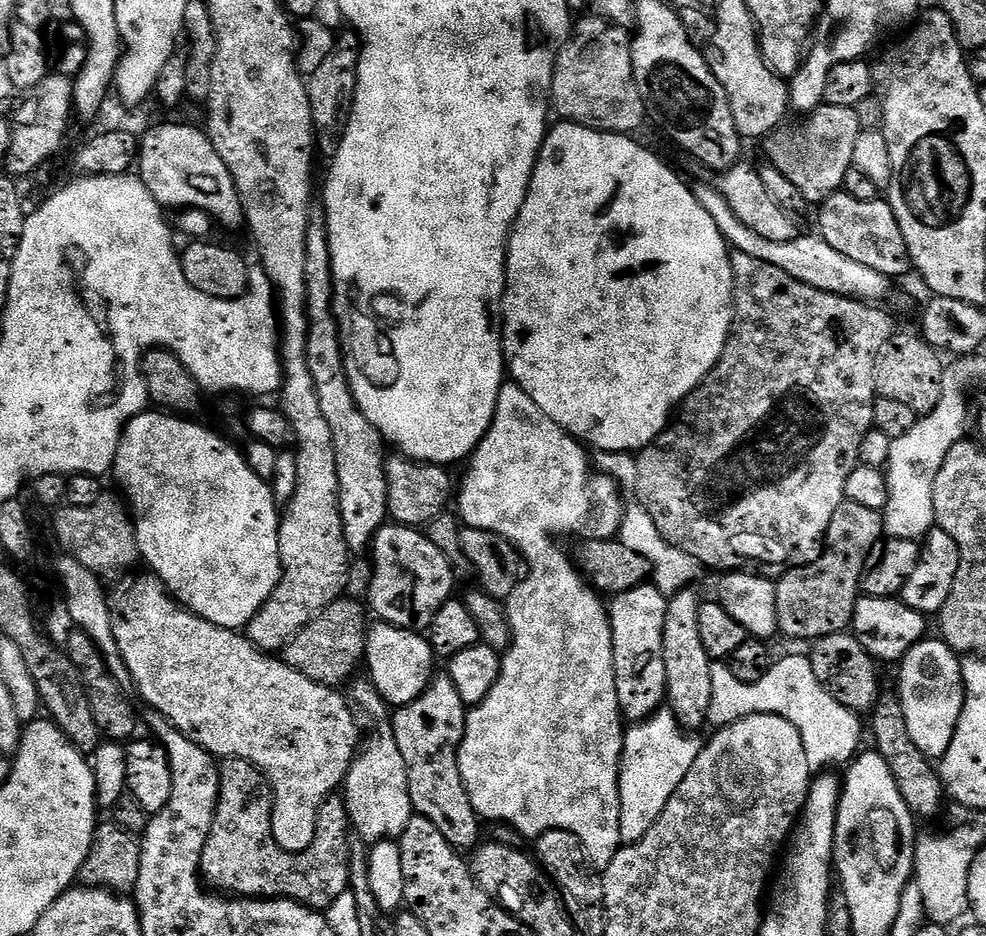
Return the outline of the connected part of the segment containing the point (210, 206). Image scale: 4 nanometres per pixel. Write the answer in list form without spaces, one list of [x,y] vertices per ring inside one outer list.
[[[156,124],[148,133],[139,137],[138,175],[140,181],[154,194],[154,198],[165,209],[187,210],[197,208],[207,212],[217,225],[224,228],[245,227],[244,207],[240,201],[238,190],[234,186],[234,178],[218,158],[218,150],[214,150],[214,142],[203,127],[195,128],[192,124]]]

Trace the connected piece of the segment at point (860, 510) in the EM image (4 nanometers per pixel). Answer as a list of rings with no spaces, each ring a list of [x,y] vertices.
[[[845,499],[838,510],[834,510],[828,531],[830,535],[823,556],[804,568],[789,568],[775,581],[783,635],[793,636],[796,640],[815,642],[824,636],[851,629],[854,606],[862,595],[860,580],[886,536],[883,515],[866,506],[858,506],[858,502],[850,499]]]

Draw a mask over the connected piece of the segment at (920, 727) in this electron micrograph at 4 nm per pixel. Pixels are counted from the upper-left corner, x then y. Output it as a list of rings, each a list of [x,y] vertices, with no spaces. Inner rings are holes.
[[[925,638],[915,644],[898,664],[898,695],[906,714],[906,726],[910,726],[910,738],[914,738],[914,746],[918,746],[918,750],[922,750],[929,758],[942,757],[946,750],[950,750],[950,742],[964,705],[961,657],[943,639],[935,639]]]

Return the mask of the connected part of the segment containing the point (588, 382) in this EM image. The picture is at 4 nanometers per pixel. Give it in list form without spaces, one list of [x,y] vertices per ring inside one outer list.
[[[556,122],[549,127],[544,137],[544,145],[540,147],[540,156],[536,159],[536,165],[532,171],[528,193],[522,202],[522,210],[514,221],[512,235],[508,238],[508,281],[504,287],[504,319],[502,321],[504,363],[507,375],[511,377],[519,388],[526,390],[526,394],[530,394],[530,398],[534,398],[534,402],[538,406],[538,410],[542,410],[542,414],[546,414],[554,422],[558,422],[558,426],[565,428],[575,440],[579,440],[581,444],[589,449],[595,450],[597,448],[598,451],[604,452],[603,454],[639,453],[640,449],[645,448],[647,444],[652,444],[663,434],[664,429],[668,427],[674,413],[684,403],[685,398],[708,377],[710,370],[714,370],[714,366],[722,358],[724,347],[728,341],[728,335],[732,332],[732,318],[734,315],[733,294],[732,252],[728,247],[728,243],[722,238],[718,226],[714,226],[714,218],[710,218],[710,214],[706,214],[706,210],[702,210],[695,191],[691,187],[687,188],[680,181],[679,174],[670,165],[663,164],[650,149],[643,148],[636,141],[636,138],[628,134],[599,132],[597,128],[587,128],[581,124],[569,124],[567,122]]]

